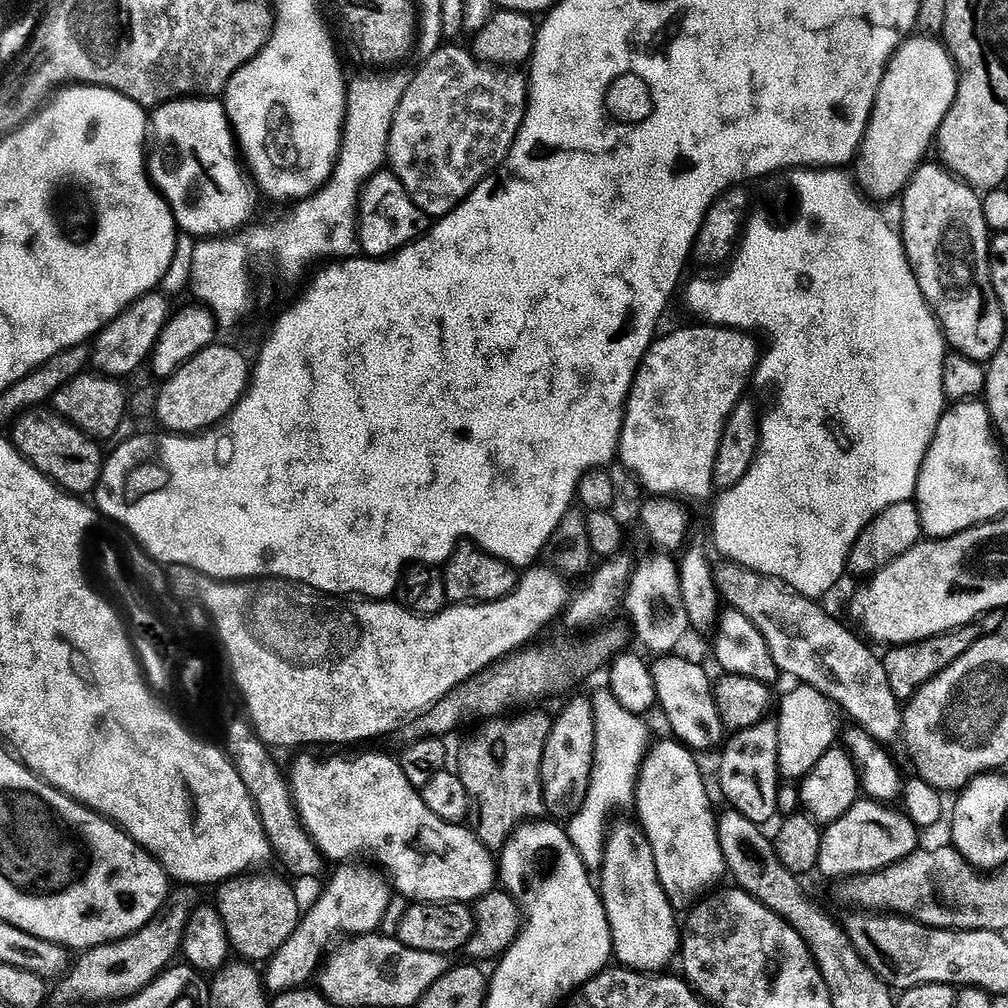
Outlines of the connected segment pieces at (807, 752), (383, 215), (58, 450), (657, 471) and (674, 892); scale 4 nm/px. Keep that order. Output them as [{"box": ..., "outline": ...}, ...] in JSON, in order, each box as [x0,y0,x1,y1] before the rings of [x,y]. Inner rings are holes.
[{"box":[774,686,834,782],"outline":[[[796,686],[796,689],[792,688],[785,691],[784,694],[788,700],[785,700],[782,695],[778,700],[784,706],[784,720],[777,716],[774,720],[774,728],[776,729],[776,764],[780,767],[781,774],[788,779],[785,781],[800,782],[812,771],[813,766],[830,751],[828,734],[824,728],[824,718],[834,712],[834,705],[821,692],[807,686]]]},{"box":[356,174,425,258],"outline":[[[377,174],[360,191],[356,218],[359,251],[364,251],[361,253],[368,258],[387,258],[417,239],[422,232],[420,223],[425,223],[425,220],[424,213],[412,205],[412,200],[391,175]]]},{"box":[10,414,102,498],"outline":[[[25,414],[15,421],[10,428],[10,439],[17,452],[29,460],[36,469],[47,476],[57,488],[71,492],[77,498],[95,489],[100,477],[102,455],[91,444],[89,437],[72,427],[67,421],[55,415],[36,416],[40,414]]]},{"box":[618,326,762,498],"outline":[[[700,326],[704,328],[680,328],[669,336],[657,339],[650,347],[640,366],[636,370],[636,376],[632,380],[632,389],[628,392],[628,399],[624,406],[620,421],[620,433],[618,439],[618,460],[624,463],[638,479],[644,483],[646,493],[653,497],[683,498],[682,496],[704,496],[708,491],[713,491],[712,469],[716,464],[716,452],[720,448],[721,439],[726,431],[726,423],[732,413],[741,403],[740,395],[748,384],[748,379],[754,376],[758,368],[758,361],[762,355],[761,349],[756,349],[755,335],[739,328],[717,328],[715,326]]]},{"box":[634,738,726,906],"outline":[[[672,738],[656,749],[653,747],[639,770],[634,807],[635,814],[640,815],[644,836],[652,847],[655,879],[676,906],[687,900],[695,901],[701,894],[707,893],[711,889],[708,887],[726,872],[720,849],[718,816],[712,813],[704,776],[691,755],[695,756],[685,745]]]}]

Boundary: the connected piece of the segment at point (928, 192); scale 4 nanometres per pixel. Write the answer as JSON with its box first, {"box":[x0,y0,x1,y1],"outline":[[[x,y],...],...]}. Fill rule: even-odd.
{"box":[899,163,1006,362],"outline":[[[921,163],[902,193],[904,205],[900,208],[899,231],[902,233],[904,253],[916,280],[916,289],[924,296],[925,304],[936,317],[945,341],[951,347],[953,344],[956,347],[953,349],[965,359],[987,362],[1000,349],[1006,320],[1000,315],[1000,309],[995,303],[990,302],[989,293],[982,283],[982,244],[980,248],[979,242],[976,241],[986,235],[984,216],[980,212],[982,200],[977,189],[968,187],[937,163],[928,163]]]}

